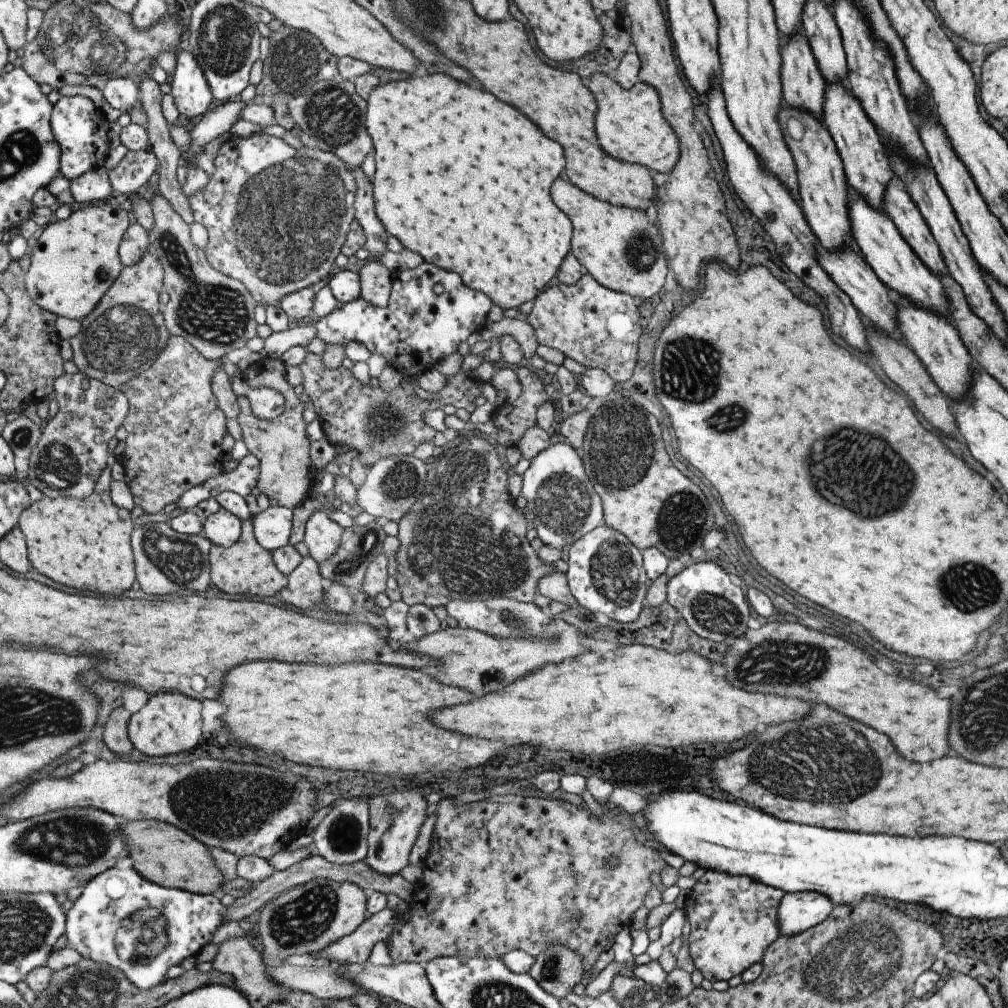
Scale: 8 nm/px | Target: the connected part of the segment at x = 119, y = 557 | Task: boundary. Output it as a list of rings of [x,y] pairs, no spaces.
[[[105,468],[92,496],[83,498],[43,497],[25,510],[18,527],[27,538],[32,567],[75,590],[121,596],[133,588],[136,556],[132,535],[133,514],[111,499],[111,468]]]

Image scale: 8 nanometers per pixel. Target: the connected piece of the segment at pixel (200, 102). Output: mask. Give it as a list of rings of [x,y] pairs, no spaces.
[[[176,52],[171,91],[168,94],[173,98],[182,120],[189,121],[207,112],[212,100],[211,92],[191,52]]]

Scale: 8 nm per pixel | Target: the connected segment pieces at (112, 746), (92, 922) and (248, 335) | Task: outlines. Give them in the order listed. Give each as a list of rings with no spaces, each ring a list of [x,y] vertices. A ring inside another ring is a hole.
[[[117,708],[108,716],[108,724],[105,729],[105,743],[109,750],[119,757],[131,754],[134,746],[129,739],[128,726],[132,718],[127,708]]]
[[[121,864],[106,872],[103,872],[100,876],[97,876],[92,883],[88,883],[84,888],[82,895],[73,903],[73,906],[68,910],[68,923],[66,924],[66,937],[68,942],[83,956],[84,959],[91,960],[95,964],[109,964],[117,970],[125,973],[125,976],[129,978],[131,984],[137,986],[137,990],[146,990],[156,987],[157,985],[165,982],[165,972],[167,968],[171,966],[177,966],[179,960],[191,957],[201,951],[205,944],[210,943],[214,932],[217,928],[225,922],[225,910],[227,908],[223,906],[219,900],[219,895],[207,894],[201,895],[196,893],[189,893],[183,889],[164,888],[160,885],[153,884],[152,881],[145,880],[141,877],[137,870],[128,865]]]
[[[154,194],[149,202],[154,219],[153,228],[147,232],[152,241],[152,252],[167,272],[166,291],[169,299],[165,304],[165,328],[169,336],[183,337],[205,360],[220,360],[227,352],[243,348],[245,343],[256,336],[254,322],[255,303],[241,282],[223,275],[213,269],[207,262],[201,249],[191,243],[188,225],[169,205],[161,194]]]

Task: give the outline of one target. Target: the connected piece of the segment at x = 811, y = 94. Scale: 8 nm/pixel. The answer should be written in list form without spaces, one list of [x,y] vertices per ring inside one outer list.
[[[801,30],[789,34],[785,40],[782,40],[779,46],[779,56],[781,58],[779,80],[783,103],[793,106],[793,108],[804,109],[811,116],[815,116],[815,120],[821,121],[823,92],[825,92],[826,83],[823,81],[815,58],[813,58],[807,38],[805,38]]]

